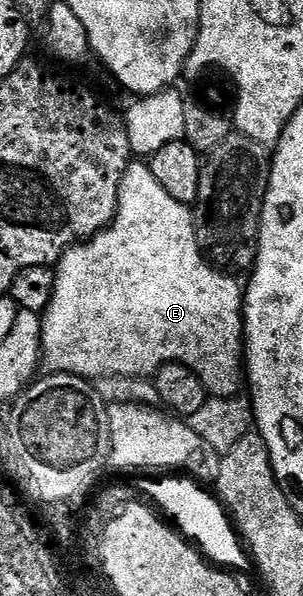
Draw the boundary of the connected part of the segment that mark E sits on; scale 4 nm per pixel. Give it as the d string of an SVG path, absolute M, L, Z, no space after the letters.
M132 162L126 168L126 173L120 186L118 212L114 215L107 228L88 240L75 244L67 250L56 265L54 274L54 297L42 316L42 358L45 371L50 374L65 374L81 376L84 380L101 382L111 376L133 376L135 378L150 378L159 372L166 364L183 364L188 366L204 382L207 393L214 398L234 398L239 395L238 387L244 384L244 288L237 284L235 277L223 274L202 257L198 245L198 230L194 222L194 213L187 205L176 202L156 177L152 175L149 163Z

